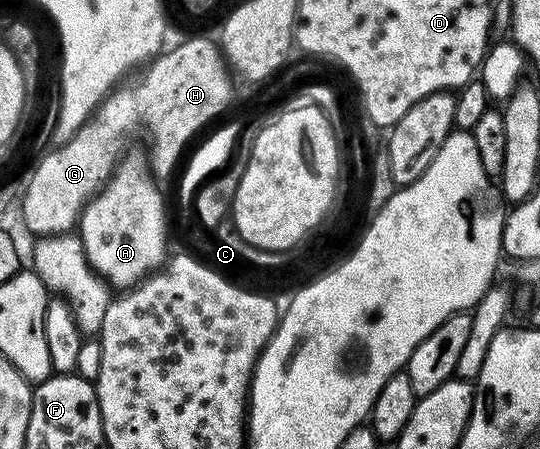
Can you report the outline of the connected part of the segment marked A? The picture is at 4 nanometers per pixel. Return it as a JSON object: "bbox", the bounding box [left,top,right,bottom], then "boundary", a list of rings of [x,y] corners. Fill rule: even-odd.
{"bbox":[77,158,169,288],"boundary":[[[125,158],[115,168],[111,179],[104,184],[103,189],[87,203],[79,215],[77,233],[83,241],[83,251],[91,269],[112,287],[134,288],[148,274],[160,269],[167,261],[169,253],[169,237],[163,233],[163,212],[168,203],[163,198],[161,186],[155,180],[147,179],[147,170],[142,169],[142,163],[133,160],[129,163]]]}

